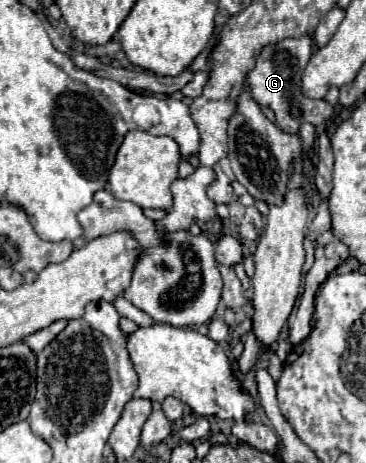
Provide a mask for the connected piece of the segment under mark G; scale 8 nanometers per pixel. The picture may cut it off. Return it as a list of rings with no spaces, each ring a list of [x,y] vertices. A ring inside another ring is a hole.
[[[302,35],[298,39],[282,39],[278,43],[266,45],[262,49],[262,53],[256,57],[254,69],[246,75],[246,83],[252,91],[254,101],[262,107],[270,107],[276,115],[276,125],[284,133],[290,133],[290,135],[298,133],[298,127],[302,121],[308,121],[314,127],[322,127],[334,115],[334,107],[330,103],[326,103],[324,99],[316,101],[316,99],[308,99],[304,95],[298,95],[298,81],[302,77],[302,71],[304,71],[312,51],[314,51],[312,35]]]

